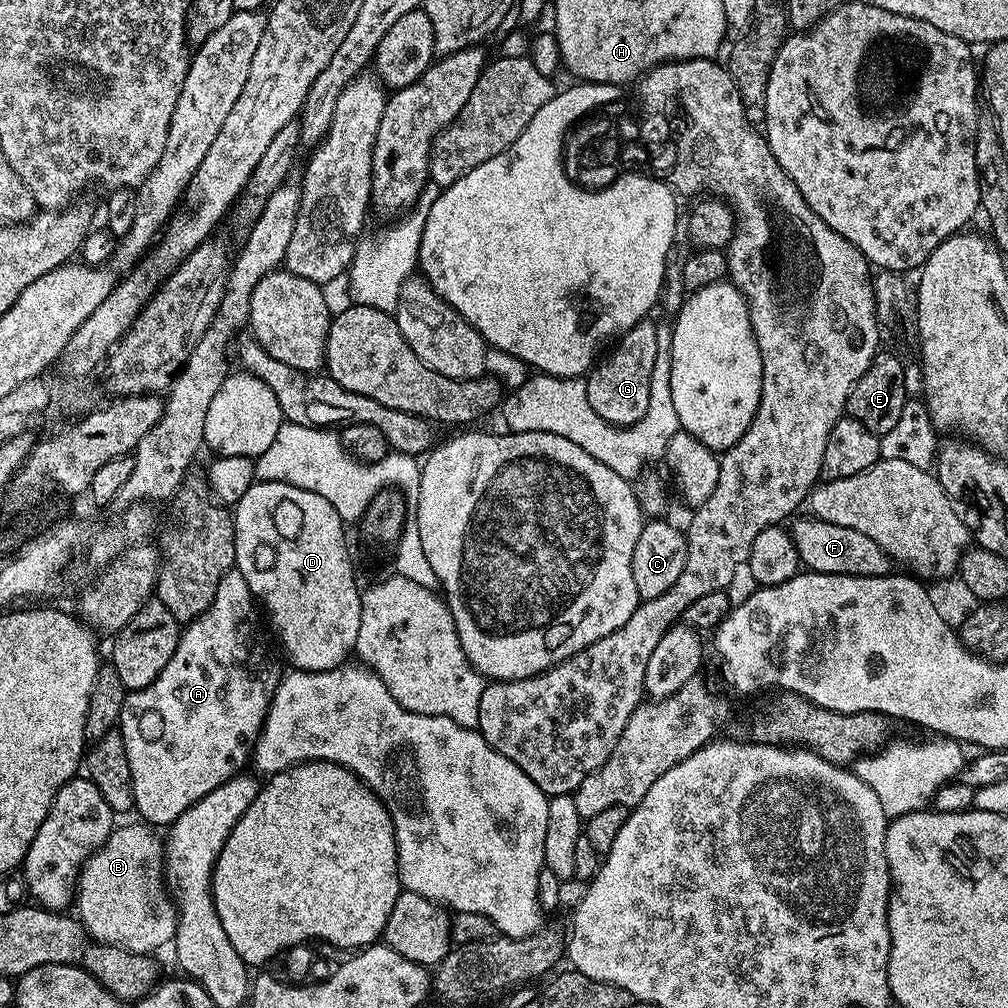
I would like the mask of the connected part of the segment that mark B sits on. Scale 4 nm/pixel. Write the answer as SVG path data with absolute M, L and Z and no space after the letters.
M135 822L136 824L124 824L117 827L108 835L108 840L99 850L92 853L80 870L80 878L76 882L76 895L74 897L74 912L84 931L88 933L91 939L101 944L112 944L116 948L124 948L127 952L139 952L141 954L156 954L163 944L171 945L176 938L176 902L168 891L168 885L164 879L164 840L156 837L151 827L143 822Z

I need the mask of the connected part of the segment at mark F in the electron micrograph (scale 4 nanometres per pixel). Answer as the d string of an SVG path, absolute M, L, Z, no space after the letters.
M805 515L805 520L800 520L796 525L791 525L792 541L800 555L801 565L807 571L821 572L822 574L846 574L847 576L887 576L893 571L894 561L887 556L871 538L866 538L858 530L850 530L850 526L834 526L834 522L822 522L817 516Z

